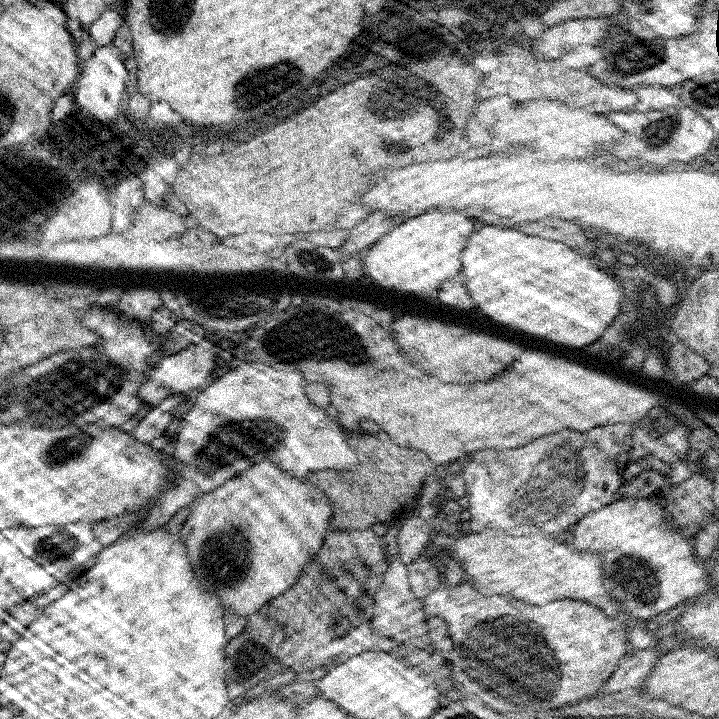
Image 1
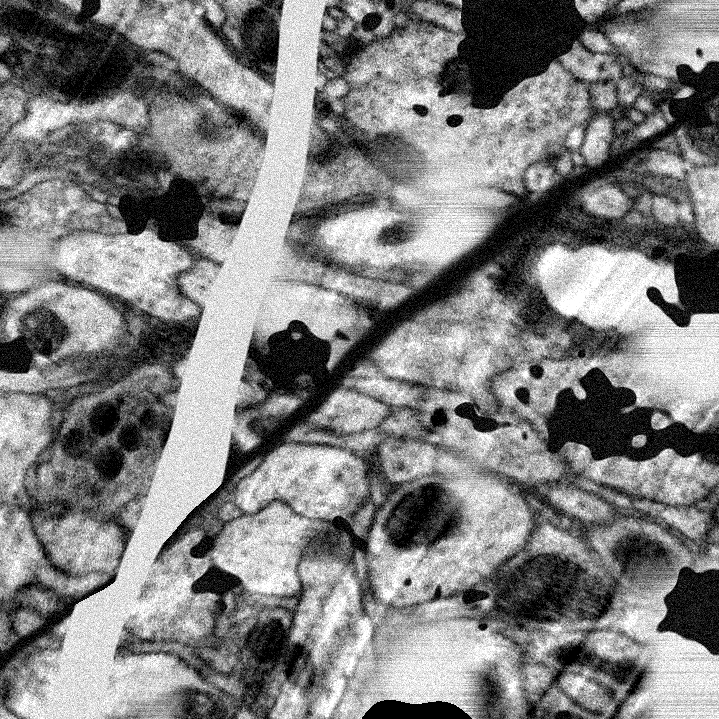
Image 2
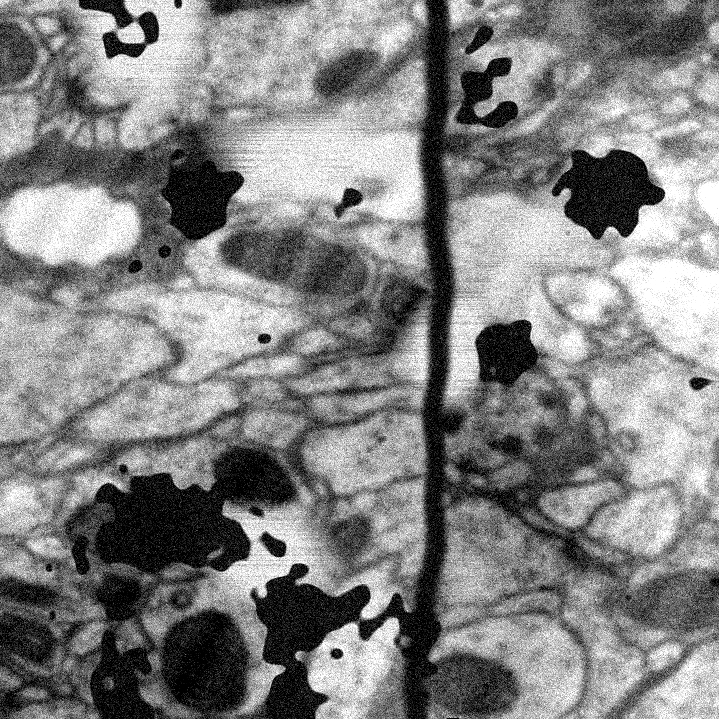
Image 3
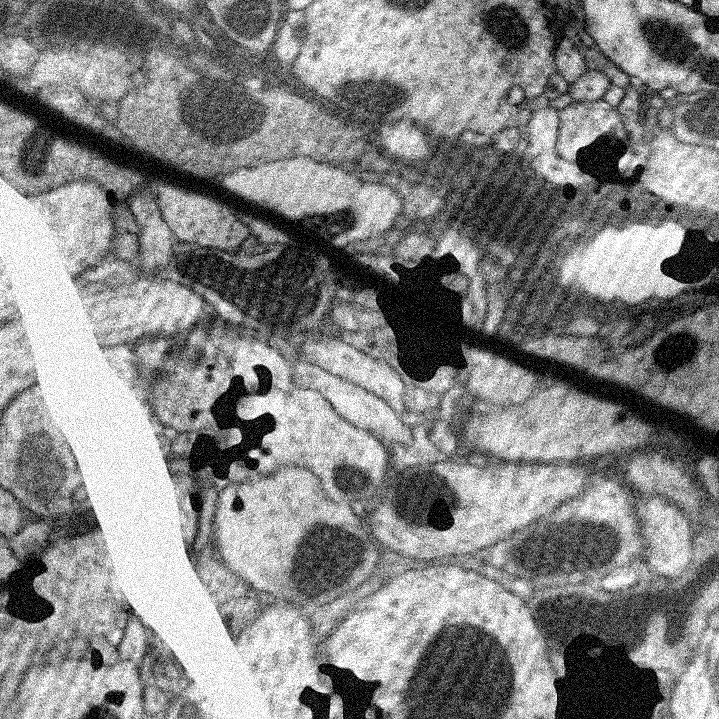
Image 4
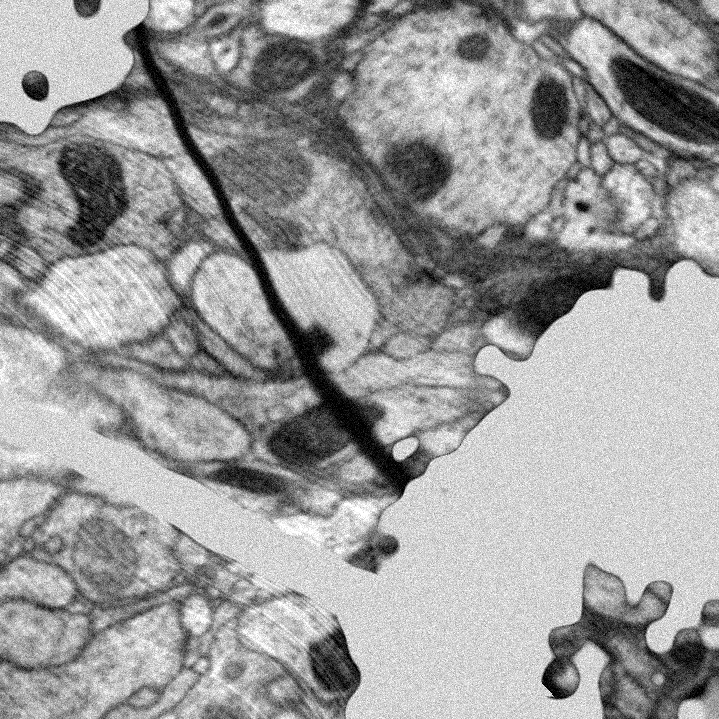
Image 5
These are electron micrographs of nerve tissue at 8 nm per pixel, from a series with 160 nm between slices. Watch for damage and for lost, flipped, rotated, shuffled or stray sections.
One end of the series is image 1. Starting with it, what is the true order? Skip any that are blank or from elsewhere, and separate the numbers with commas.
1, 5, 4, 3, 2

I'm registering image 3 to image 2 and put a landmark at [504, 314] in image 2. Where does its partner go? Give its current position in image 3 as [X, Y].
[197, 280]

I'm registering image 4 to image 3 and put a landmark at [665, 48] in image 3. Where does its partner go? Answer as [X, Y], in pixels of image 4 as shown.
[25, 37]

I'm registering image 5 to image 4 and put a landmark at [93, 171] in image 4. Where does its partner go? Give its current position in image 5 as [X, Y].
[117, 242]

